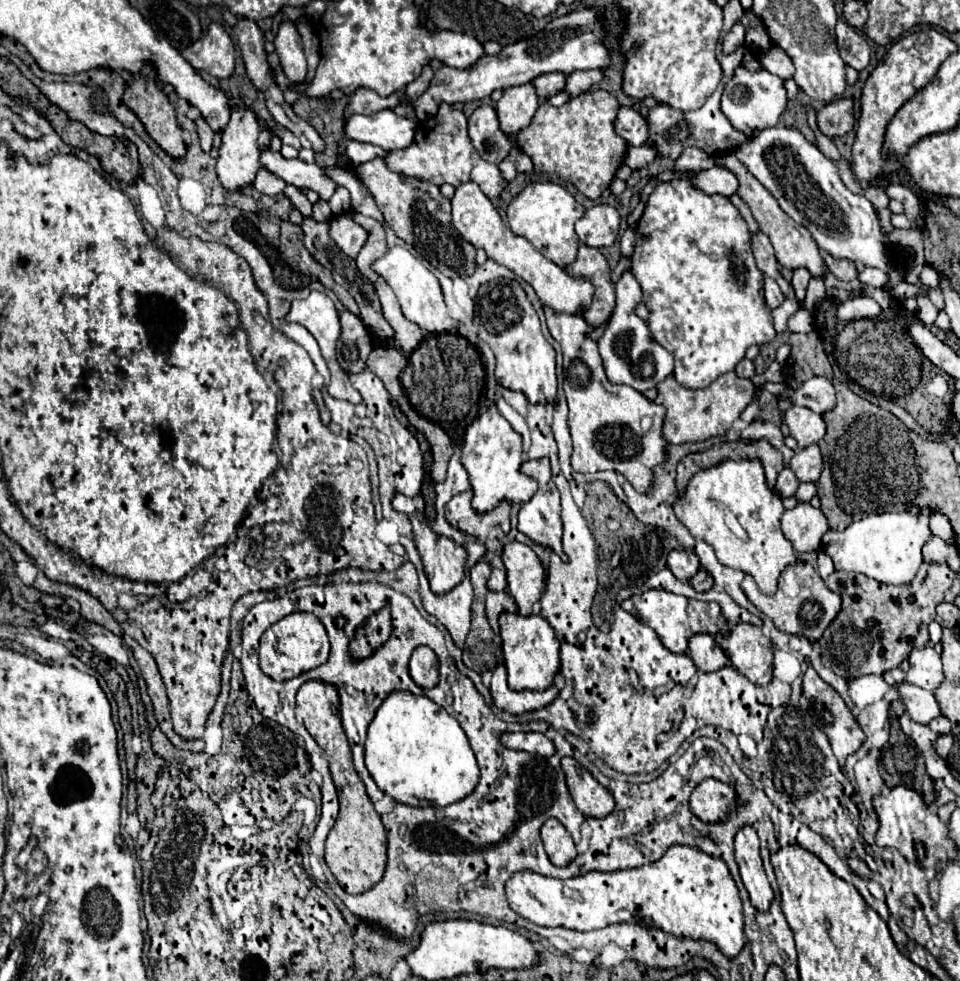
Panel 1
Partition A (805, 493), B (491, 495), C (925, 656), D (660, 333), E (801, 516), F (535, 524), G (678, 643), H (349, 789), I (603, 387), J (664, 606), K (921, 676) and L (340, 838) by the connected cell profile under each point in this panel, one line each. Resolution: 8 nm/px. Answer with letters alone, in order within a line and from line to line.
A
B
C K
D
E
F
G J
H L
I

